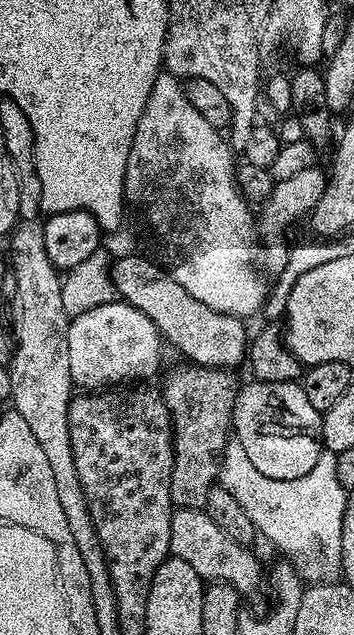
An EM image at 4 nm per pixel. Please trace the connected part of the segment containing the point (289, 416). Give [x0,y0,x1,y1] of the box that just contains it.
[232,380,322,480]

